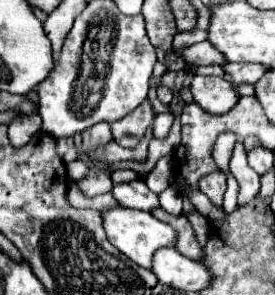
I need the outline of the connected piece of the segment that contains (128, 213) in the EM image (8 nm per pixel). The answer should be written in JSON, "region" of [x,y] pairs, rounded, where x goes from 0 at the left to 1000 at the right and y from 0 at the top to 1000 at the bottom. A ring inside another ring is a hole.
{"region":[[[429,695],[429,702],[400,702],[400,708],[364,715],[364,729],[371,729],[371,763],[378,763],[378,783],[393,797],[393,817],[429,851],[444,851],[458,871],[473,871],[487,892],[502,892],[531,912],[545,912],[545,871],[553,871],[560,844],[633,831],[633,803],[640,803],[633,776],[618,776],[618,763],[575,749],[567,736],[553,736],[531,715]]]}

